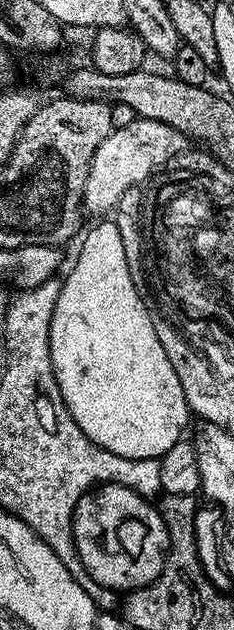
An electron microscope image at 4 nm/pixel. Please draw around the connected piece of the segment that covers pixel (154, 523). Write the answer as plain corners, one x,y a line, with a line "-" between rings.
100,485
85,493
75,508
73,536
75,550
79,552
79,564
86,567
94,581
116,591
130,591
150,585
159,578
159,572
167,561
167,528
158,508
129,487

